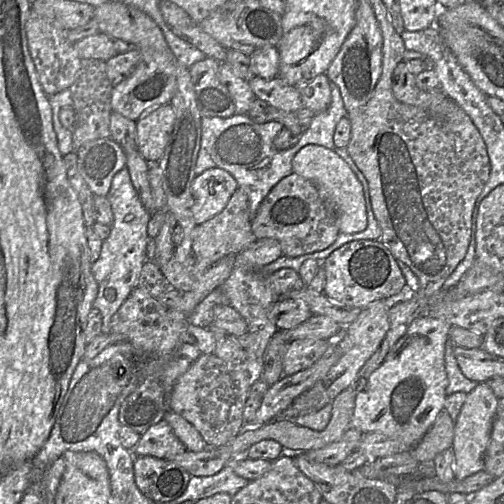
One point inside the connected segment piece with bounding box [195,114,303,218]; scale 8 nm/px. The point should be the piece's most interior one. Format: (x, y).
(237, 144)

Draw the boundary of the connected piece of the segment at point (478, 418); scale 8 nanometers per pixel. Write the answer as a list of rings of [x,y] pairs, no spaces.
[[[487,383],[478,385],[469,393],[454,423],[452,452],[455,478],[462,480],[484,470],[484,455],[492,431],[492,422],[496,414],[499,399]]]

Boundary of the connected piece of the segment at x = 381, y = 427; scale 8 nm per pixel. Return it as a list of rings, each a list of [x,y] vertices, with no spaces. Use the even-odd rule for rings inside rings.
[[[422,314],[388,353],[384,362],[367,379],[355,398],[351,428],[382,433],[414,447],[445,408],[448,378],[445,348],[450,325],[443,319]]]

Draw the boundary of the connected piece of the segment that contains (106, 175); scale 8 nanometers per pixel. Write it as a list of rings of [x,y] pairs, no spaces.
[[[111,137],[88,141],[77,150],[78,170],[94,195],[106,196],[113,176],[126,166],[126,154]]]

